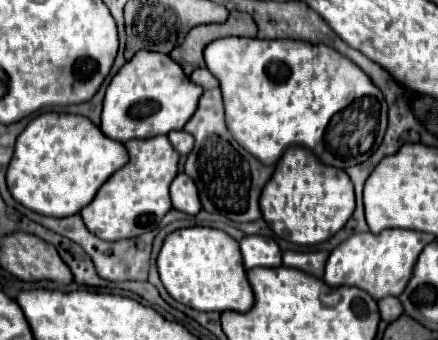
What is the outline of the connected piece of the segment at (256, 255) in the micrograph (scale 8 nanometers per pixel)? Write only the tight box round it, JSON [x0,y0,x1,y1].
[239,236,281,270]

